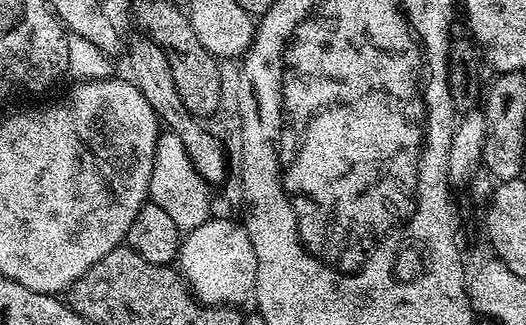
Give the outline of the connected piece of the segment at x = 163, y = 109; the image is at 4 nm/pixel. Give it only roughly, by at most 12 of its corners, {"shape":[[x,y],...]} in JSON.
{"shape":[[127,37],[133,84],[216,187],[229,169],[221,141],[183,107],[167,55]]}

